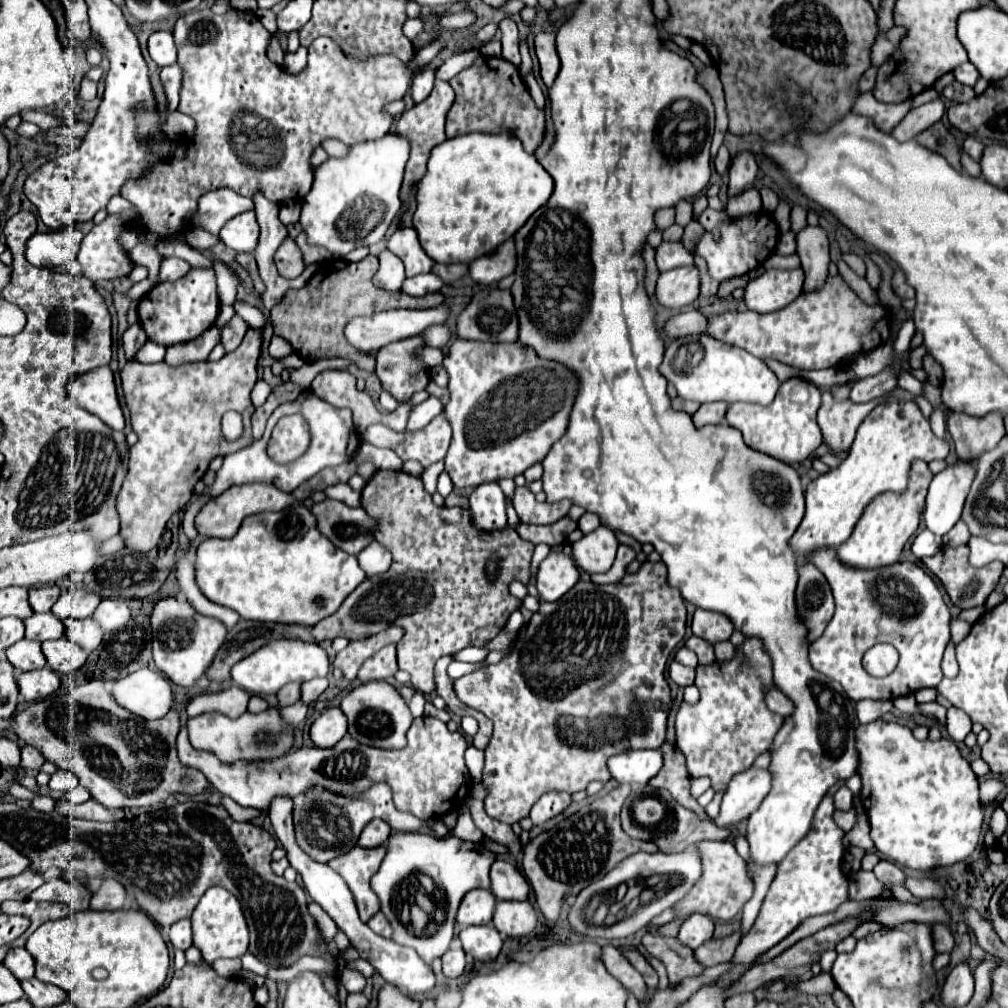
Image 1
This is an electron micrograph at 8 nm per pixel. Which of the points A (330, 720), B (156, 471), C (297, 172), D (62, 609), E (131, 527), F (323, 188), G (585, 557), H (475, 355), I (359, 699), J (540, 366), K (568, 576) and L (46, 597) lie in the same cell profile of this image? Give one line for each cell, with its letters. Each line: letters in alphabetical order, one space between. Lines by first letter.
A
B E
C
D
F
G
H J
I
K
L

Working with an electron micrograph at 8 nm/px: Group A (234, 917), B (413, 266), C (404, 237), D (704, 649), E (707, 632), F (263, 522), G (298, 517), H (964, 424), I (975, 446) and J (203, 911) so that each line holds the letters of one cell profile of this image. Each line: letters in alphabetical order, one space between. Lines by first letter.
A J
B C
D
E
F G
H I

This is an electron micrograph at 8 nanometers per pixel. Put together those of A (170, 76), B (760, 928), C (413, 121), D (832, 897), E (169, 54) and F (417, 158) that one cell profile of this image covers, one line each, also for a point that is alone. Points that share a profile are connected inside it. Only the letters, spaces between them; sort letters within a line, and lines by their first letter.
A
B D
C F
E

